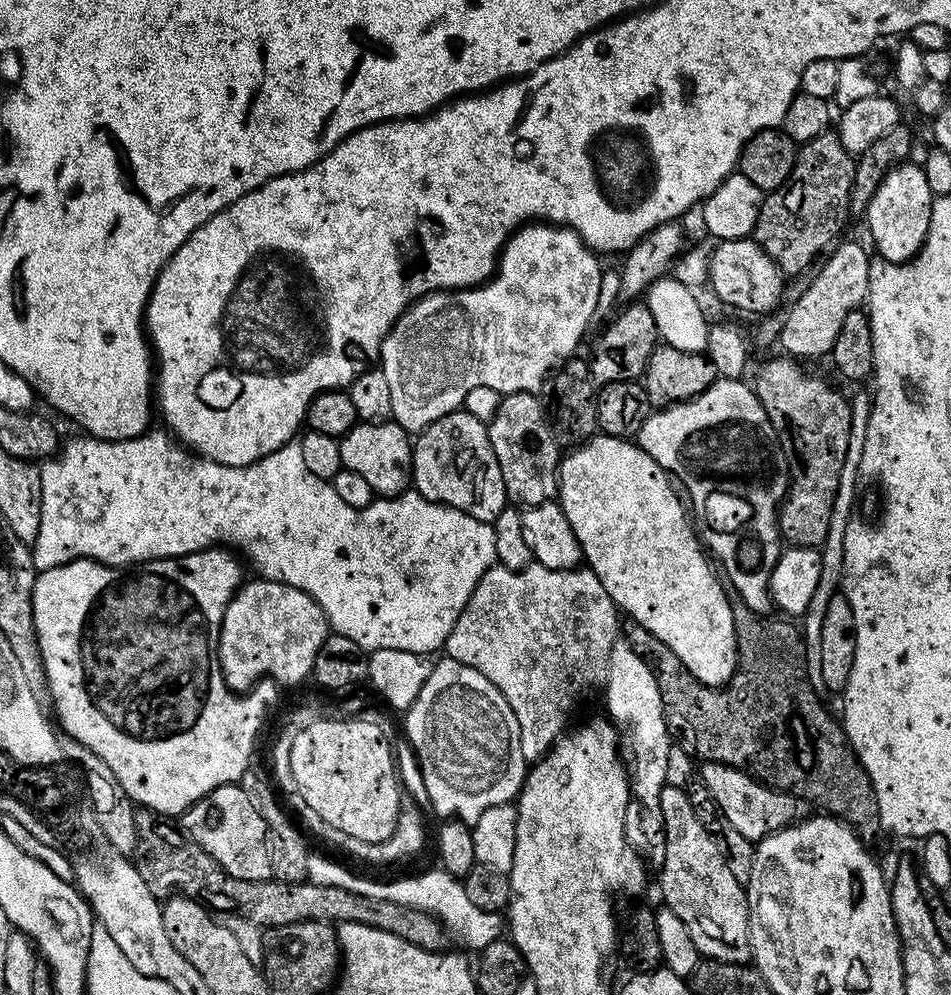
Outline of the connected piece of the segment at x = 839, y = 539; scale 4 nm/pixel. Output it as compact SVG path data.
M846 458L845 465L842 466L842 476L839 478L838 494L835 495L834 508L831 510L830 529L827 530L827 538L820 548L820 561L822 562L821 577L818 578L817 589L810 598L810 603L804 611L802 617L801 633L804 638L804 649L806 650L806 666L808 681L817 692L825 689L822 682L822 621L829 606L830 598L837 595L844 573L845 556L845 534L849 522L853 519L854 500L856 498L856 482L860 480L861 462L852 462L852 458Z

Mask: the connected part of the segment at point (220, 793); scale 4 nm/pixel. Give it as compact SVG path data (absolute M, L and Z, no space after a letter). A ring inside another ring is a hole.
M239 783L223 784L206 794L182 814L183 831L215 862L234 878L246 880L273 879L272 859L268 853L268 827L255 800L240 788Z

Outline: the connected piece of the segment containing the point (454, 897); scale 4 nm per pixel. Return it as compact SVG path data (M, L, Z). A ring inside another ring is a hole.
M310 854L307 858L307 874L308 880L316 885L342 886L343 889L352 890L364 897L384 898L395 904L409 905L411 908L423 910L436 917L455 939L457 937L462 940L474 952L479 952L490 942L501 939L503 935L503 915L479 910L478 906L474 906L474 902L467 897L463 881L441 868L434 868L412 878L382 883L354 876L338 863Z

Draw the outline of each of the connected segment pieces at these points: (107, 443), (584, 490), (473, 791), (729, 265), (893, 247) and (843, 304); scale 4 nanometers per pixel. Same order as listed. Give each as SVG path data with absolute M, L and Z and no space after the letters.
M149 430L142 436L135 436L133 440L97 440L87 434L80 434L77 440L72 440L69 444L67 441L55 458L49 458L39 465L42 478L42 522L38 526L36 543L31 545L32 564L35 568L57 568L77 558L108 564L111 568L127 568L143 564L145 560L166 560L169 556L185 556L204 548L227 546L239 553L245 561L248 559L260 571L257 573L263 579L277 580L302 588L306 594L310 594L314 602L322 606L329 629L337 636L350 638L350 642L354 642L359 648L369 653L378 650L410 650L433 654L432 652L439 653L443 649L454 622L462 614L470 594L474 594L482 574L486 574L496 564L494 530L489 521L470 518L470 514L451 508L449 504L425 500L422 493L415 490L403 492L401 496L373 499L372 504L365 508L346 506L346 502L342 502L342 498L334 491L332 483L318 478L318 474L309 470L306 458L302 458L302 446L298 442L286 443L250 466L222 466L218 462L207 460L205 456L193 454L167 431L164 432Z
M597 434L588 443L579 445L561 459L558 477L558 503L560 509L566 514L566 522L570 522L570 530L574 530L574 538L578 538L580 550L587 567L591 568L592 573L598 578L598 582L602 582L602 586L606 586L606 594L610 594L610 598L616 604L617 609L621 613L629 612L650 635L657 636L661 640L657 641L679 663L680 660L684 663L685 669L683 668L683 671L685 673L688 671L689 674L687 673L687 675L693 681L701 680L696 682L704 686L723 686L736 673L736 631L734 630L734 618L732 617L732 603L728 601L728 593L721 577L719 575L716 577L712 573L711 566L708 565L709 557L706 555L705 549L694 531L694 524L686 511L685 501L680 499L675 487L672 489L671 483L673 484L673 481L670 479L669 473L665 472L662 466L658 466L658 462L654 462L654 458L650 458L650 454L643 452L639 444L628 438Z
M441 658L439 661L437 659L433 663L430 678L426 678L426 686L422 686L422 690L418 690L418 698L414 698L414 702L403 713L403 716L404 732L408 735L409 742L412 743L412 752L416 755L417 762L420 763L420 776L424 779L424 792L428 795L428 800L432 803L433 810L438 815L444 816L440 818L451 818L461 822L475 822L482 814L482 810L490 810L490 806L506 804L515 801L519 797L520 788L524 785L526 775L526 761L520 745L520 727L514 718L514 710L510 710L506 698L502 698L502 694L494 686L494 682L490 682L490 678L478 674L478 670L474 670L457 660Z
M755 239L721 240L715 245L712 254L712 263L708 266L708 284L712 292L724 304L737 308L740 312L764 312L760 314L772 314L777 311L780 299L784 296L784 283L786 277L776 263L758 246Z
M897 163L888 171L864 211L868 230L881 255L879 257L887 263L911 261L929 232L934 197L923 167L919 163L910 163Z
M840 242L835 245L827 253L826 259L819 265L820 273L817 274L816 277L813 278L812 281L808 284L808 289L805 290L804 293L801 294L800 297L796 300L796 305L793 306L792 309L789 310L788 316L785 315L783 317L784 325L782 326L782 330L780 331L780 339L778 341L779 347L781 348L789 357L792 358L804 358L800 356L824 356L827 357L829 353L832 351L832 347L834 346L834 338L838 338L838 330L842 330L842 322L846 322L846 314L850 314L851 312L857 311L867 301L868 299L868 275L870 274L870 257L868 257L868 252L863 248L860 244L844 244L845 242Z

